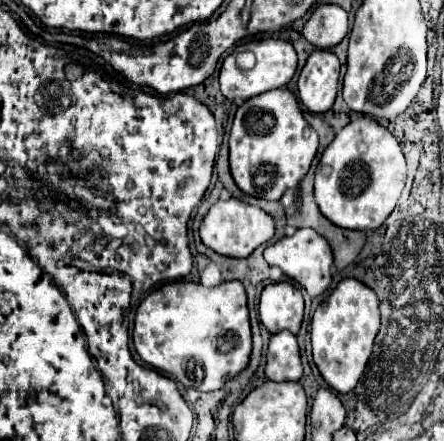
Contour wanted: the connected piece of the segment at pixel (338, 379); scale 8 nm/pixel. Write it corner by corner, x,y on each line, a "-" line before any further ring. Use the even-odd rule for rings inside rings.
357,279
339,281
331,295
315,309
311,321
313,361
329,387
339,393
349,393
357,385
373,351
379,323
379,297

